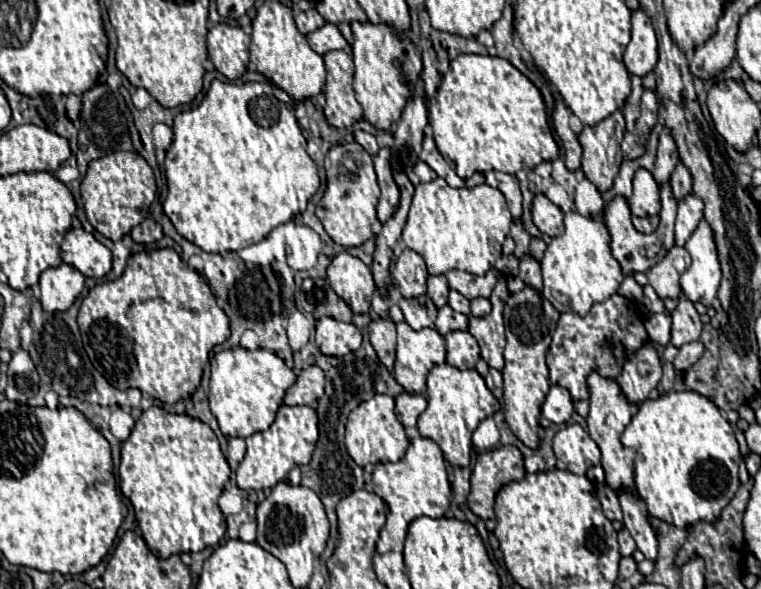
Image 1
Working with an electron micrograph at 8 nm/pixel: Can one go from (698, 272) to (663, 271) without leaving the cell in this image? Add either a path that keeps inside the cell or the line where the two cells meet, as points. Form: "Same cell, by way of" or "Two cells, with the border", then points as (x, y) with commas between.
Two cells, with the border (681, 291), (680, 278), (683, 271), (688, 269), (691, 264), (690, 253), (684, 246)

